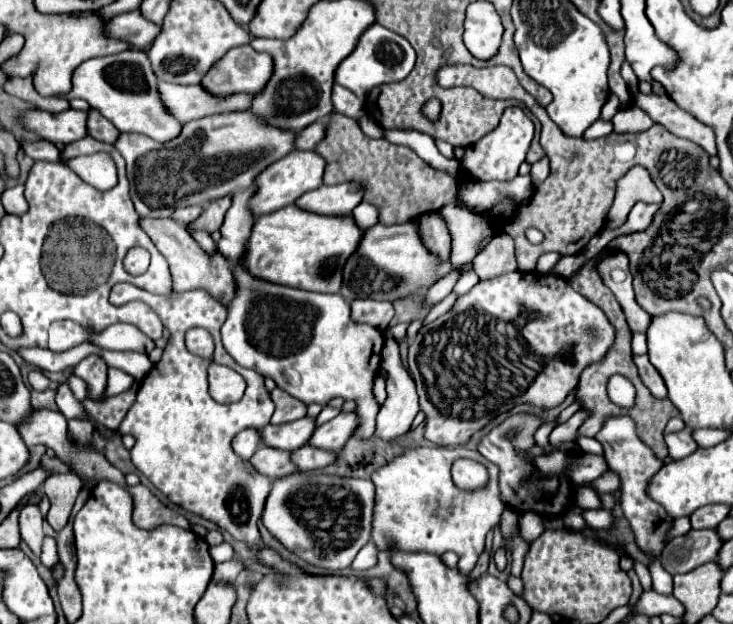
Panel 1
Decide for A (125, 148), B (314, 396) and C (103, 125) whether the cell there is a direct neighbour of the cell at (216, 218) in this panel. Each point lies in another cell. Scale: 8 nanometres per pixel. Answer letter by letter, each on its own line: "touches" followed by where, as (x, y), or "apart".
A: touches (218, 198)
B: touches (226, 211)
C: apart

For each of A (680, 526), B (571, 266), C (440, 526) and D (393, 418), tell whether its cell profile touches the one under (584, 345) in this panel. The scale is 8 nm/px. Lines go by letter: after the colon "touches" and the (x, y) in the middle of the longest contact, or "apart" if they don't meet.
A: apart
B: touches (557, 275)
C: touches (446, 446)
D: touches (415, 387)

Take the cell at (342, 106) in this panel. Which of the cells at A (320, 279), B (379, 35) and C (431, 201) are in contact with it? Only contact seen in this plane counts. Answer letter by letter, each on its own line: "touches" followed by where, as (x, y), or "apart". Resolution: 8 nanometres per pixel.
A: apart
B: touches (348, 89)
C: touches (345, 115)

